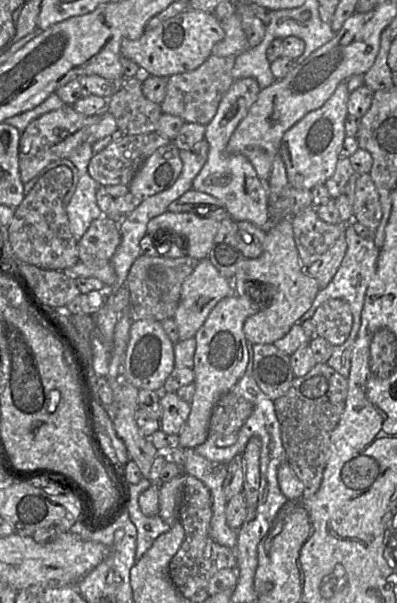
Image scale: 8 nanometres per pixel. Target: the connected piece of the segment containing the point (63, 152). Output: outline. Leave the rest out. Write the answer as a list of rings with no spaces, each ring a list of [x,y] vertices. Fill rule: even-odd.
[[[71,105],[45,113],[30,122],[21,132],[19,141],[19,173],[20,179],[25,184],[34,178],[49,163],[69,155],[94,132],[94,126],[99,122],[107,106],[92,116],[77,113]]]

